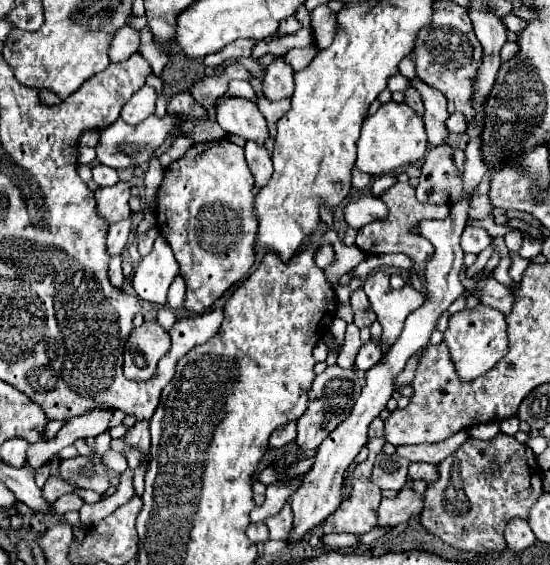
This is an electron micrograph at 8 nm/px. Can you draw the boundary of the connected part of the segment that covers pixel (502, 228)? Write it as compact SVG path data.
M492 216L486 217L481 220L468 219L466 225L484 227L492 237L505 236L508 232L514 230L513 228L508 227L505 224L504 225L496 224Z

